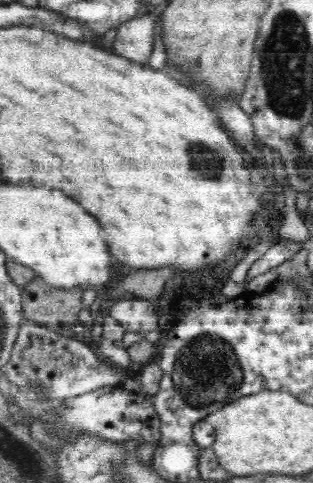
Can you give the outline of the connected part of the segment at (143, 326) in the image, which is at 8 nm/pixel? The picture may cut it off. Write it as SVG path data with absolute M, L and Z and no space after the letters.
M120 297L110 306L109 315L123 326L125 332L149 333L158 328L157 307L144 299Z

